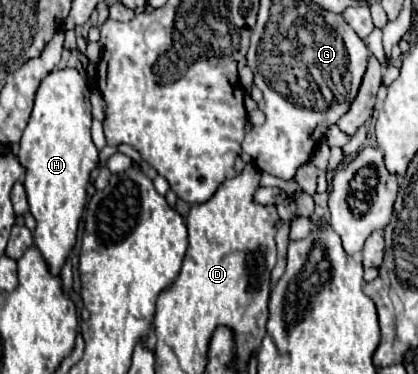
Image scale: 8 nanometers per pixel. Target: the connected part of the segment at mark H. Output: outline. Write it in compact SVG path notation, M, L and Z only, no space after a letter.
M53 69L39 85L35 107L31 119L23 131L21 145L17 151L17 159L25 169L23 187L29 201L29 211L37 221L33 231L35 247L41 251L49 273L59 275L61 267L71 255L71 249L77 239L79 219L83 215L83 207L87 203L87 183L91 171L97 167L97 147L91 141L91 105L89 105L89 87L77 69Z

